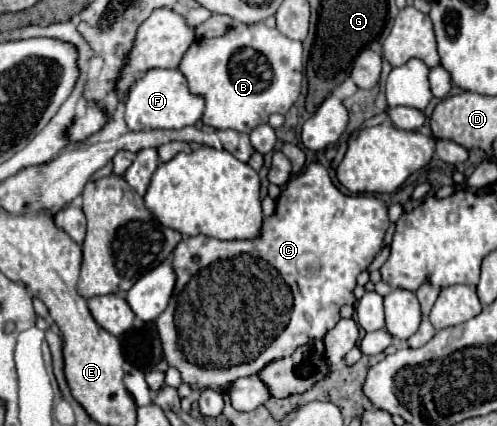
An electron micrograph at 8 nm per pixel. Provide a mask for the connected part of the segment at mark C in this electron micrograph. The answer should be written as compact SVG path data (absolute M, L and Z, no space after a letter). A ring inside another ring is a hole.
M318 162L310 164L306 174L292 178L280 192L280 196L276 198L276 212L270 218L264 218L264 226L258 238L254 240L232 240L232 242L224 242L218 238L210 238L210 236L194 236L194 238L184 238L176 248L174 248L174 258L172 258L172 266L176 272L176 286L172 292L172 298L168 302L168 308L154 320L158 336L162 340L162 354L168 362L168 366L174 366L180 376L182 382L186 382L188 386L192 386L192 390L204 390L210 386L216 386L218 390L226 392L228 388L232 388L234 380L242 378L242 376L252 376L258 374L266 364L270 364L272 360L290 356L296 348L310 344L312 340L322 340L326 336L328 330L332 330L336 326L336 322L340 320L340 308L344 304L354 304L354 286L356 286L356 276L368 268L368 264L374 260L374 256L380 252L382 246L382 238L388 230L390 222L388 222L388 210L384 206L382 200L378 200L376 196L346 196L342 194L330 180L326 168ZM280 278L284 280L284 284L290 288L292 300L286 296L280 296Z

